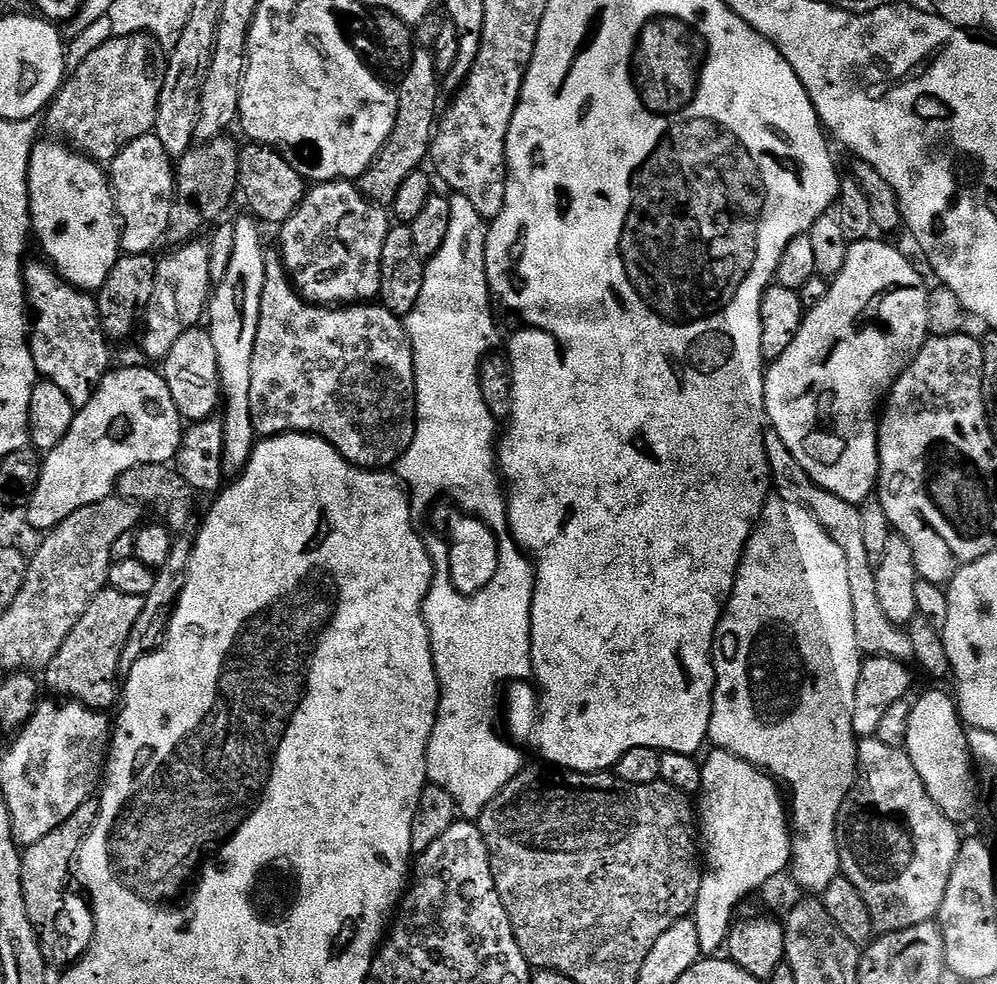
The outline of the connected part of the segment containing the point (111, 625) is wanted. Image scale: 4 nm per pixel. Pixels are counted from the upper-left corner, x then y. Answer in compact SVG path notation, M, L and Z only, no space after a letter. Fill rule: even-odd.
M105 587L92 599L90 606L86 606L86 614L78 618L78 626L66 634L62 650L58 650L58 654L54 654L48 663L42 676L47 691L49 688L52 691L49 693L57 697L97 710L108 710L112 703L115 705L122 650L126 646L126 638L130 638L130 630L134 630L134 622L138 622L138 614L142 614L143 605L142 596L122 594L114 587Z

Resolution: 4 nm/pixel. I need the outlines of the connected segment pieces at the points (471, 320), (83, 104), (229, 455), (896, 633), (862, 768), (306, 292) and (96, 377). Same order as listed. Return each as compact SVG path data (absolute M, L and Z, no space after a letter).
M453 195L450 199L450 234L446 234L446 242L442 242L442 250L438 250L438 254L432 257L424 265L424 281L422 282L422 294L418 294L418 302L414 302L414 310L410 310L410 314L403 317L404 329L408 331L408 337L412 343L412 353L414 354L414 374L416 375L416 433L414 434L414 442L410 446L410 450L406 450L406 454L400 459L398 465L398 475L410 497L410 503L413 513L420 514L433 507L439 496L449 496L453 500L455 507L462 513L468 513L471 516L483 520L496 533L496 540L500 545L500 561L498 562L497 574L494 575L493 581L490 582L482 591L473 594L473 596L464 596L455 589L454 583L451 582L450 562L448 561L448 542L447 539L436 536L428 536L426 543L428 553L432 559L432 585L424 599L424 620L428 623L428 637L430 638L430 646L432 647L432 657L434 658L434 670L436 677L440 683L440 701L438 702L438 710L436 711L436 725L430 734L430 742L428 743L428 778L433 784L437 784L442 790L446 790L446 794L450 794L450 798L454 798L459 815L464 818L478 818L484 812L484 807L497 796L500 791L505 788L509 782L518 775L525 767L526 761L524 756L519 752L521 749L515 743L503 740L496 733L496 728L492 725L492 707L496 704L496 695L501 695L502 686L507 686L513 682L524 682L532 676L532 599L534 598L534 590L536 589L536 570L527 555L522 551L519 544L512 538L512 530L508 526L508 501L506 499L506 488L502 483L501 473L498 471L498 432L496 436L496 427L498 421L491 416L490 410L487 409L485 399L482 398L482 390L479 388L479 370L480 364L483 363L485 357L489 355L497 346L496 336L498 340L498 320L492 317L492 308L494 312L494 297L488 291L488 279L486 278L486 238L488 237L488 229L484 217L478 214L478 210L474 210L474 205L470 202L470 198L465 196Z
M113 35L109 39L98 45L73 72L71 69L55 100L46 109L46 128L97 162L107 161L123 145L155 129L166 67L165 49L154 47L150 35Z
M244 214L240 221L236 220L234 225L234 252L230 266L226 270L226 276L215 285L206 311L206 329L214 342L220 371L224 471L228 474L243 472L258 443L250 406L250 362L254 362L254 346L258 338L258 322L262 310L262 290L266 286L266 249L264 236L260 233L261 225L248 214Z
M771 430L765 431L764 449L768 459L768 471L773 489L778 490L779 497L793 499L801 503L815 517L820 520L820 525L834 538L838 546L842 547L843 553L847 558L848 569L851 572L850 588L851 598L855 604L855 636L858 638L858 644L861 653L868 656L890 656L894 660L905 662L913 659L911 638L903 627L892 624L881 611L878 603L878 590L874 560L870 558L870 550L866 540L866 524L862 511L857 505L846 502L836 494L830 494L829 491L822 490L817 484L814 484L806 470L798 466L794 454L786 450L786 442L778 438L778 434Z
M864 738L859 741L856 749L856 762L858 771L855 785L844 800L844 805L841 806L836 819L836 849L840 855L841 873L855 886L858 894L862 894L862 902L866 902L866 910L870 910L872 927L877 933L901 932L910 926L935 921L940 914L942 898L946 898L946 886L950 882L950 870L954 870L954 862L958 858L958 850L962 843L961 829L952 824L950 818L946 818L942 814L942 810L938 810L938 806L930 798L922 778L918 778L918 770L914 770L914 762L904 748L891 748L886 746L886 742L878 742L874 738Z
M331 180L325 184L313 183L305 191L304 201L298 206L296 213L279 229L278 255L284 262L289 280L309 304L366 304L375 301L380 295L382 246L386 246L389 227L389 209L367 200L355 183L346 180Z
M47 262L23 265L26 304L30 309L30 343L37 373L48 380L78 410L94 398L98 386L110 371L108 365L109 341L100 327L96 296L76 288L60 277Z

